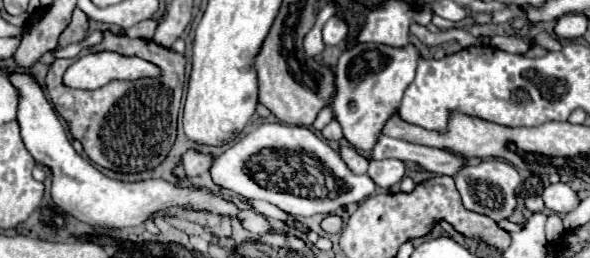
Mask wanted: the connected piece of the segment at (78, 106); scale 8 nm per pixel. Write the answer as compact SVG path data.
M157 47L157 63L163 69L159 79L111 81L97 91L81 91L63 83L63 75L73 65L73 59L53 61L47 73L47 91L57 113L69 123L73 139L83 143L93 163L115 173L141 173L155 169L171 151L177 137L177 115L185 85L185 57L171 49Z

